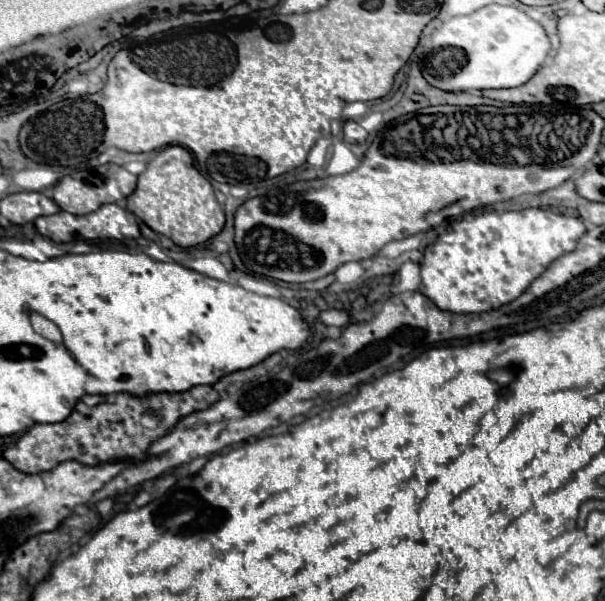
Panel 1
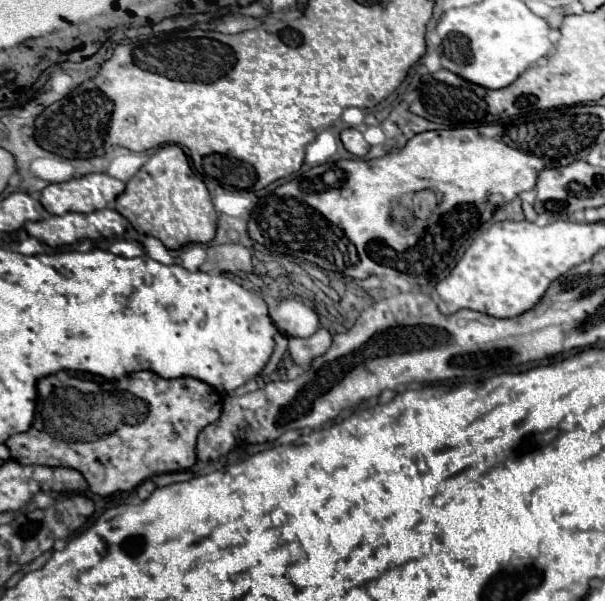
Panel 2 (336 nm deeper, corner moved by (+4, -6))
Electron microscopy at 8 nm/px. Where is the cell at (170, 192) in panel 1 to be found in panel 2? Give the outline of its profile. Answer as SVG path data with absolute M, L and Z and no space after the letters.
M175 144L159 148L141 170L127 182L125 192L117 198L117 212L121 212L139 234L159 238L169 250L179 250L185 244L209 244L215 238L217 212L213 208L209 190L193 174L187 156Z

